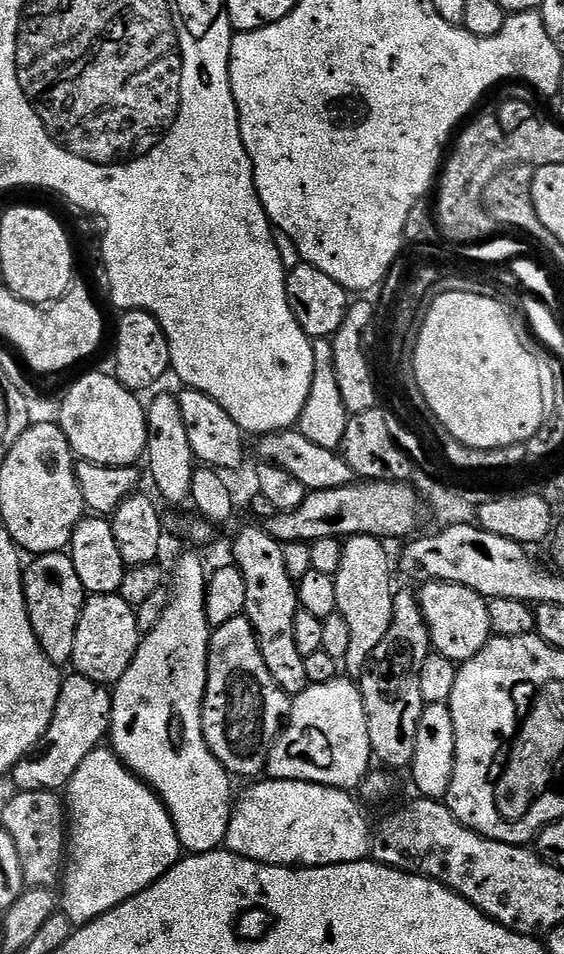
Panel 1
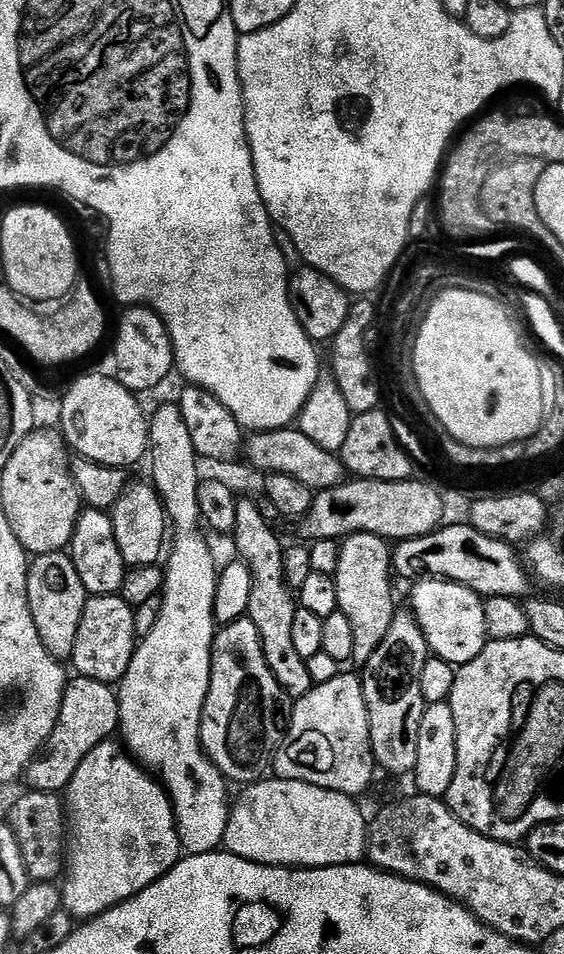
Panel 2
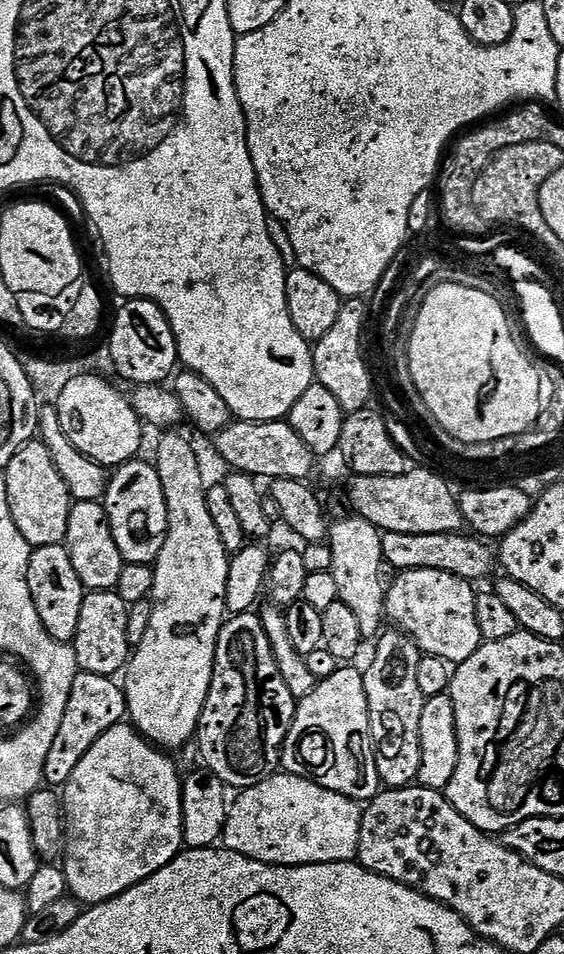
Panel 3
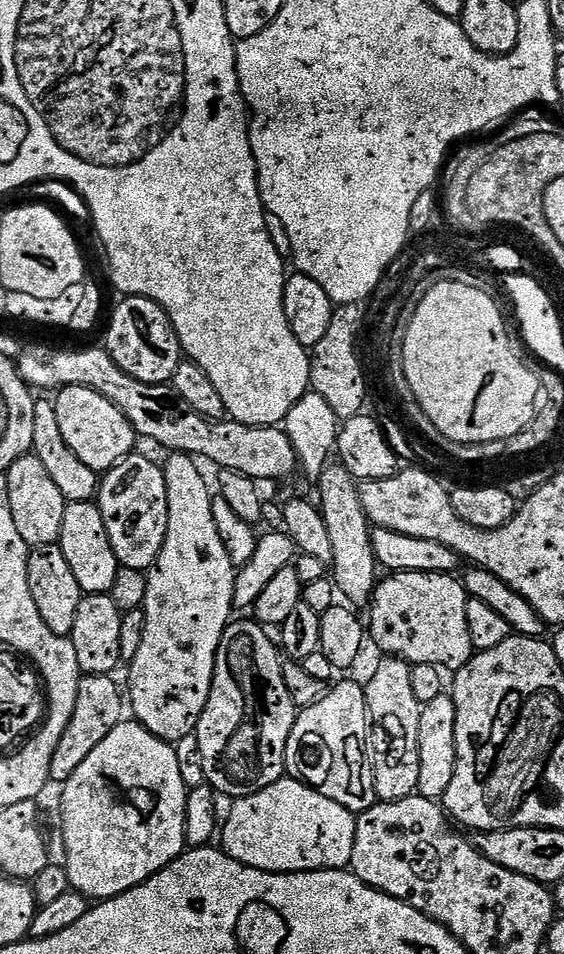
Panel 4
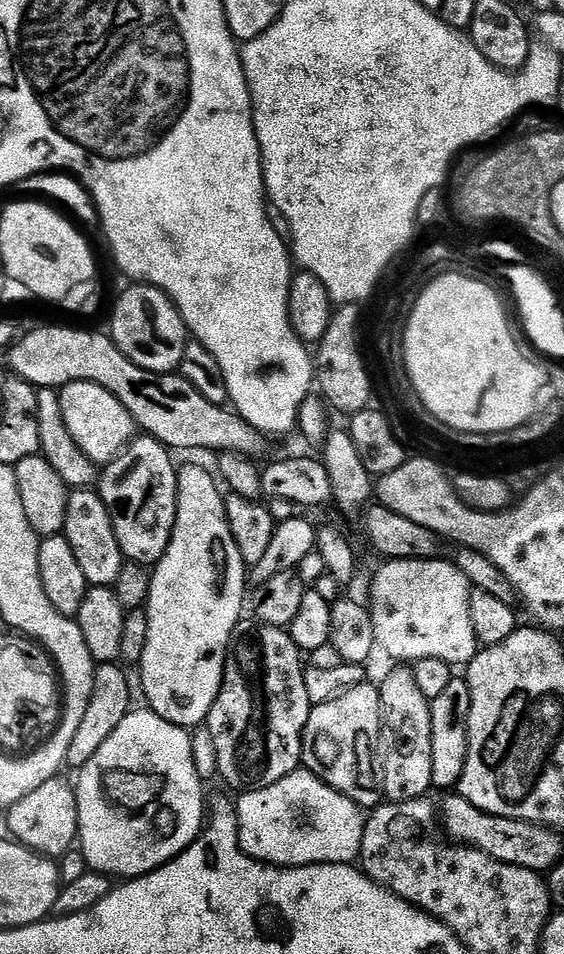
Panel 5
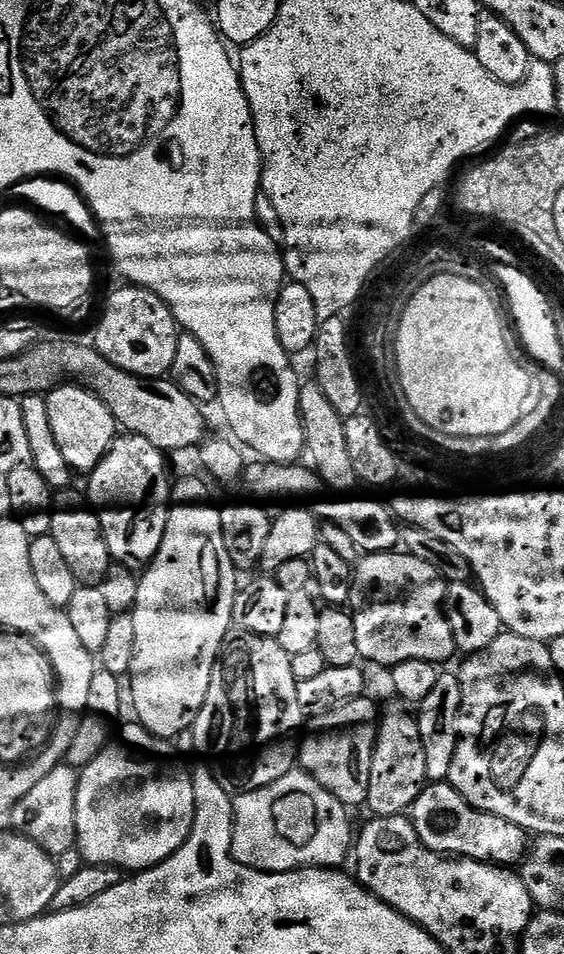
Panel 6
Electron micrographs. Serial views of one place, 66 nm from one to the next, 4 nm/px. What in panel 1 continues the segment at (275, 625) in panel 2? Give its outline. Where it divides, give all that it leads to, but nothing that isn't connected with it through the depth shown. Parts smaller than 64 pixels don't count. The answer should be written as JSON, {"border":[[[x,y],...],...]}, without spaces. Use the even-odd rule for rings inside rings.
{"border":[[[263,527],[244,528],[232,544],[232,556],[236,559],[233,560],[235,567],[246,578],[244,615],[254,626],[262,658],[266,658],[266,670],[270,670],[270,678],[278,682],[289,698],[295,698],[308,689],[309,683],[305,656],[298,654],[298,645],[294,642],[294,618],[298,611],[297,581],[286,574],[284,545]]]}

